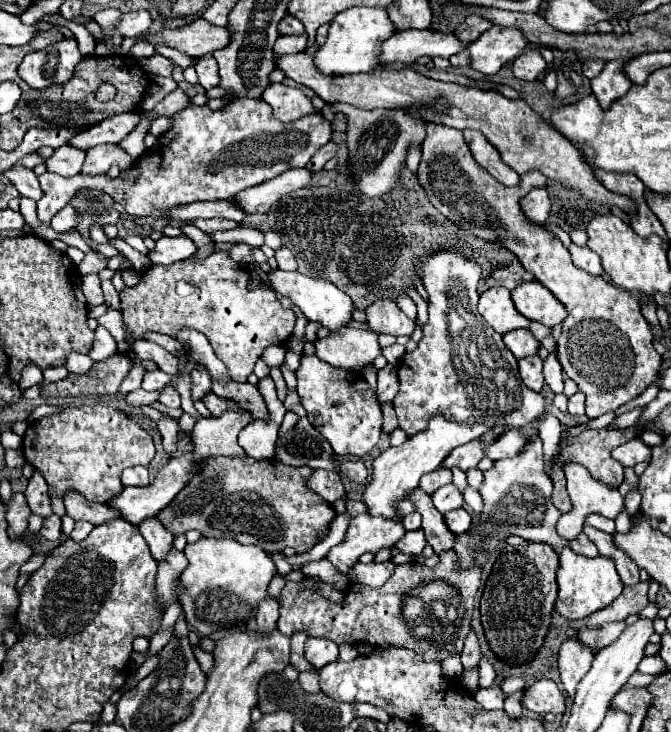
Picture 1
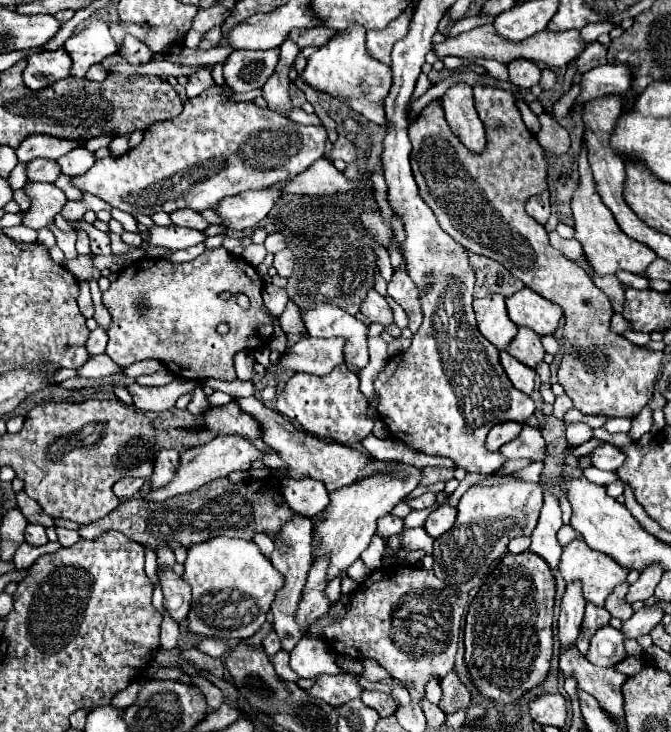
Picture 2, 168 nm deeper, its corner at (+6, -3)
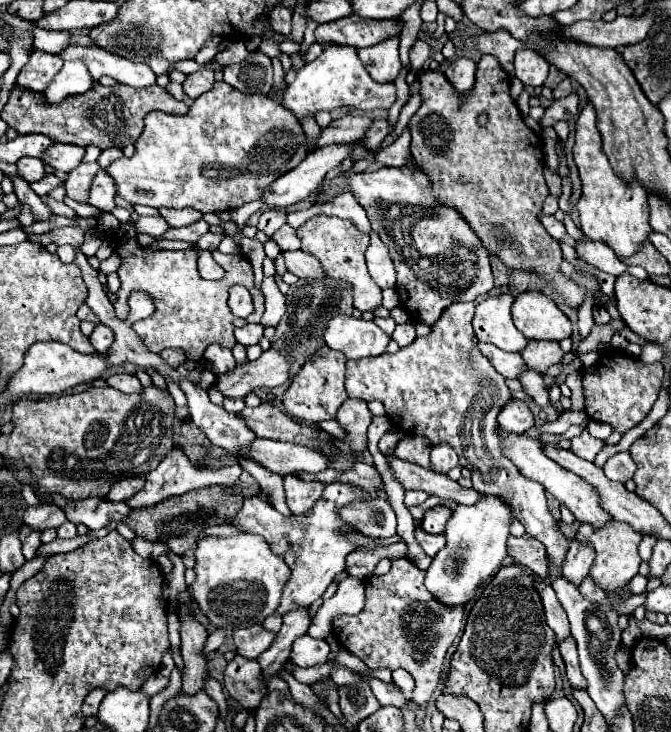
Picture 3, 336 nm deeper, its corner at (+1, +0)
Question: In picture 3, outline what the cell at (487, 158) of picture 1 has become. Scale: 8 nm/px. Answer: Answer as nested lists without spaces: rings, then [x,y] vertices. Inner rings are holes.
[[[454,58],[450,66],[446,68],[446,78],[454,86],[460,98],[466,98],[474,86],[474,74],[476,74],[476,64],[468,58]]]

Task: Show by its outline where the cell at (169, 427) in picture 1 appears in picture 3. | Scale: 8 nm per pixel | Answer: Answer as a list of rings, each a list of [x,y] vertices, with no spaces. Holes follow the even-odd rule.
[[[174,446],[166,458],[158,464],[158,468],[154,472],[148,472],[146,474],[146,484],[144,488],[134,494],[134,498],[128,498],[126,502],[130,504],[130,508],[148,508],[148,506],[154,506],[156,502],[164,500],[164,498],[170,498],[170,496],[180,496],[180,494],[186,494],[190,490],[198,490],[198,488],[204,488],[204,486],[214,486],[214,484],[224,484],[224,486],[230,486],[234,484],[242,474],[242,466],[240,464],[234,464],[234,466],[224,466],[224,468],[202,468],[198,470],[190,460],[188,456],[178,448]]]

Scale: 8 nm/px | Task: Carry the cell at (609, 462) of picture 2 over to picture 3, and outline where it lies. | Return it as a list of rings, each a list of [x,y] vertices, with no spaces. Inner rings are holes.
[[[586,430],[580,438],[572,438],[572,446],[570,446],[570,450],[572,450],[574,454],[578,454],[580,458],[594,462],[596,454],[598,454],[604,446],[606,446],[606,444],[604,444],[602,440],[592,438],[592,436],[588,434],[588,430]]]

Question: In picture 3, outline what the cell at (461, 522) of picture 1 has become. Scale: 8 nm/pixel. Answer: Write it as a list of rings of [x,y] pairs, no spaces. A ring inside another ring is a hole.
[[[436,506],[436,508],[430,508],[426,514],[424,514],[424,520],[420,524],[422,530],[426,530],[428,534],[442,534],[444,532],[444,526],[448,522],[448,518],[452,516],[452,510],[448,506]]]

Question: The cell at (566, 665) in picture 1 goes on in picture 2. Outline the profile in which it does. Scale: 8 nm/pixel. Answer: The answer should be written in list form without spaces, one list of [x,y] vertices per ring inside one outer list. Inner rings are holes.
[[[571,581],[565,587],[565,595],[561,599],[561,615],[559,615],[559,641],[563,645],[571,645],[579,637],[585,597],[581,593],[581,581]]]

